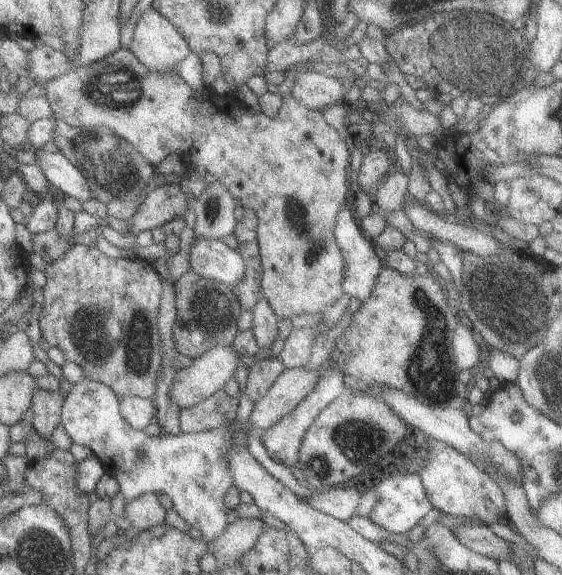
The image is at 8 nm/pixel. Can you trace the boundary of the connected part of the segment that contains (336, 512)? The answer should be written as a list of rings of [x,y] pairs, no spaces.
[[[345,486],[332,487],[322,492],[311,491],[308,498],[302,500],[310,504],[314,510],[333,516],[342,522],[346,522],[354,513],[360,498],[363,496],[361,491],[356,488]]]

